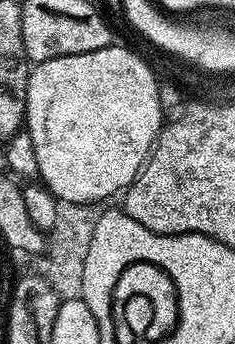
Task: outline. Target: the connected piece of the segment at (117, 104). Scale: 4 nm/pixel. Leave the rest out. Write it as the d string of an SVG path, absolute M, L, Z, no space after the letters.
M118 46L53 58L30 69L25 130L33 138L33 150L37 150L38 179L56 200L74 204L104 202L114 192L122 193L135 181L165 124L159 85L150 66L137 53Z

